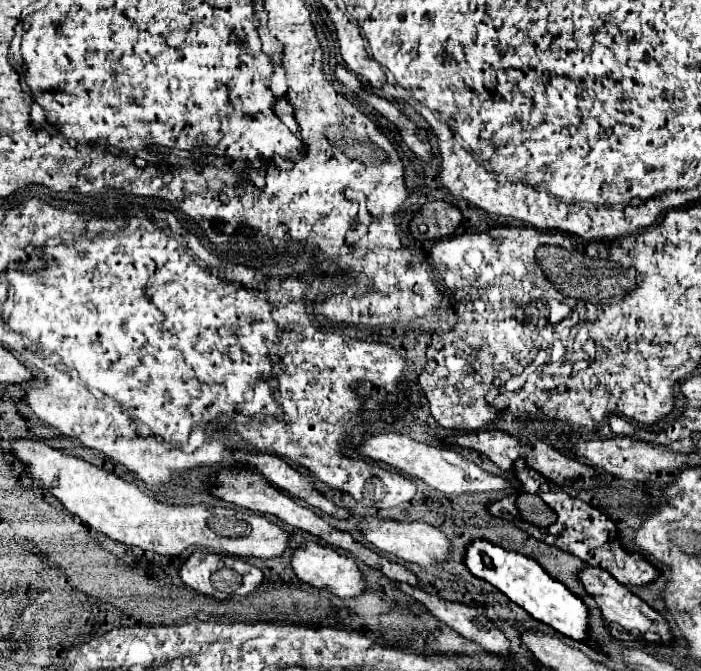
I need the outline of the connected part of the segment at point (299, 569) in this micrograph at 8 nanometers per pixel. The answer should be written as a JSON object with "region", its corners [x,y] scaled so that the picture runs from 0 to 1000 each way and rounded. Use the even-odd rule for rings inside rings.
{"region":[[[434,808],[434,811],[428,811],[417,823],[414,844],[417,844],[419,855],[431,867],[437,867],[442,873],[451,873],[451,876],[465,876],[468,882],[474,882],[476,888],[485,888],[485,891],[505,891],[505,888],[511,888],[519,879],[516,858],[514,858],[514,849],[511,849],[508,838],[502,832],[485,829],[479,820],[456,814],[451,808]]]}

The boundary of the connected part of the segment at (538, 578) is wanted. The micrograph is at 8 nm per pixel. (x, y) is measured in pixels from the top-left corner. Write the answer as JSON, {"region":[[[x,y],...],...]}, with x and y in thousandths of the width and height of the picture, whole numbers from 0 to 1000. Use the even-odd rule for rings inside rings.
{"region":[[[685,802],[685,805],[668,811],[668,820],[662,826],[662,844],[679,861],[688,861],[688,864],[699,867],[702,873],[708,873],[716,885],[722,885],[730,897],[745,903],[765,924],[787,933],[790,939],[796,939],[799,945],[805,945],[810,951],[850,963],[850,957],[845,957],[836,945],[836,930],[839,930],[836,927],[836,921],[839,921],[836,900],[822,885],[807,879],[799,867],[787,864],[779,855],[779,849],[770,846],[770,841],[765,835],[759,835],[748,826],[719,820],[716,814],[708,814],[702,808],[690,808]]]}

